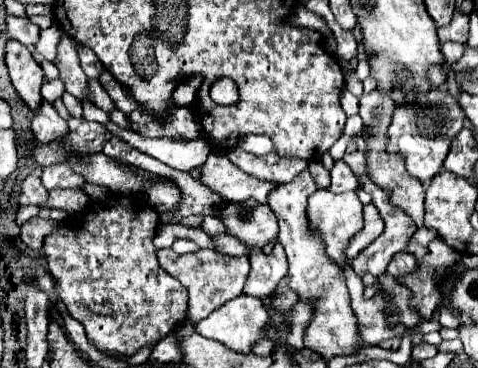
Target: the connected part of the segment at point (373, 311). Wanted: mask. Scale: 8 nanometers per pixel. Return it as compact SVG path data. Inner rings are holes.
M346 266L344 274L346 274L346 286L350 290L354 314L358 314L358 324L362 326L362 338L366 338L366 342L376 346L378 342L382 342L382 340L386 340L390 336L398 336L404 333L412 334L413 345L417 345L422 341L421 333L414 335L411 328L402 324L396 325L396 328L388 328L386 326L386 317L384 316L385 302L383 298L380 296L374 296L371 299L364 298L362 296L364 284L354 274L354 270L350 270L350 266Z

